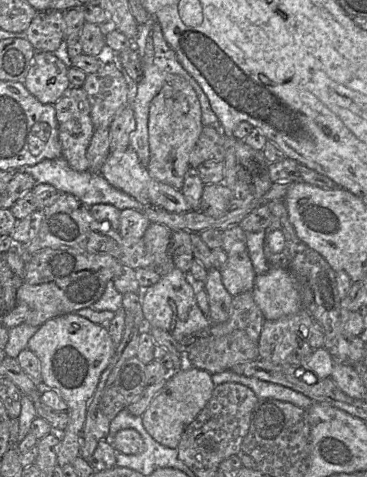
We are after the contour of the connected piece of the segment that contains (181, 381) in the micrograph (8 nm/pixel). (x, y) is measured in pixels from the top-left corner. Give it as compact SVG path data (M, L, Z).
M193 366L172 373L164 387L141 415L145 429L158 443L169 448L177 448L185 428L206 406L215 387L212 374Z

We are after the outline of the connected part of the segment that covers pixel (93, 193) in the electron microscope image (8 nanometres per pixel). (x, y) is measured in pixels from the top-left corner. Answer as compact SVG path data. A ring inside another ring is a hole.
M62 156L55 159L44 159L32 166L20 167L18 171L30 174L37 184L50 184L60 193L69 193L74 195L87 207L91 207L95 204L111 204L119 210L134 209L141 213L143 213L144 209L147 207L129 194L110 185L100 173L93 173L90 171L81 172L72 169Z

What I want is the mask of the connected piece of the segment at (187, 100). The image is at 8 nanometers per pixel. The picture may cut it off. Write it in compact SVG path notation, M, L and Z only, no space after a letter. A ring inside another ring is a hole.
M168 75L149 109L148 131L150 161L147 169L159 182L180 190L190 168L190 154L202 133L202 112L193 87L181 76Z

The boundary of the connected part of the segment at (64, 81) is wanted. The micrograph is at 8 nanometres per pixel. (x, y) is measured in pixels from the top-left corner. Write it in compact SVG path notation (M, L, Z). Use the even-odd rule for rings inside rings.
M36 52L24 85L39 102L55 104L71 86L68 68L62 52Z

